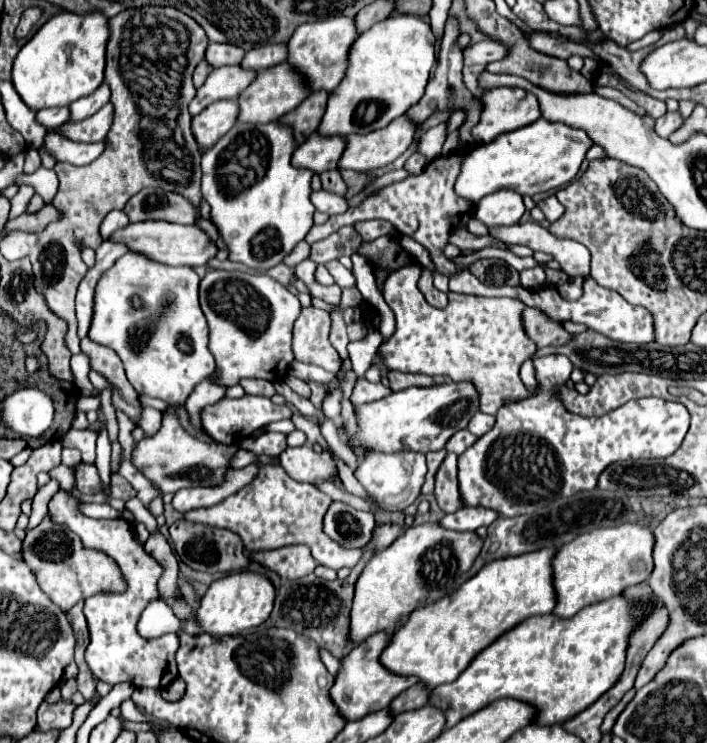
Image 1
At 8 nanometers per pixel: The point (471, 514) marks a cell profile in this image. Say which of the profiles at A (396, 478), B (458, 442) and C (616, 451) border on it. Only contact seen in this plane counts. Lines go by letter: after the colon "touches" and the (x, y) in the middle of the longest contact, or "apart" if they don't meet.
A: apart
B: apart
C: touches (483, 507)

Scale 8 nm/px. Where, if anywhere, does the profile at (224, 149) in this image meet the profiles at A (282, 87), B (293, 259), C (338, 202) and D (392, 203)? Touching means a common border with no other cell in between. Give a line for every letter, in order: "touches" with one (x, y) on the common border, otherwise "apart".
A: touches (256, 123)
B: touches (292, 250)
C: touches (312, 202)
D: touches (308, 232)

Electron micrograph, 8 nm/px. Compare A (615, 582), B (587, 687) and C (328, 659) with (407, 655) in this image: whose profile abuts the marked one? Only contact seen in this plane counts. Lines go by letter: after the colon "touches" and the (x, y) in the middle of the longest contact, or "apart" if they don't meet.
A: touches (551, 581)
B: touches (488, 647)
C: apart

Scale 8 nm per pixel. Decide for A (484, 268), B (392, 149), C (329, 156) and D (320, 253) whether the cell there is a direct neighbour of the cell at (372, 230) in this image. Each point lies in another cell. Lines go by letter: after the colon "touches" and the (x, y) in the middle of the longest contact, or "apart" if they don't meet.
A: apart
B: apart
C: apart
D: touches (357, 233)

